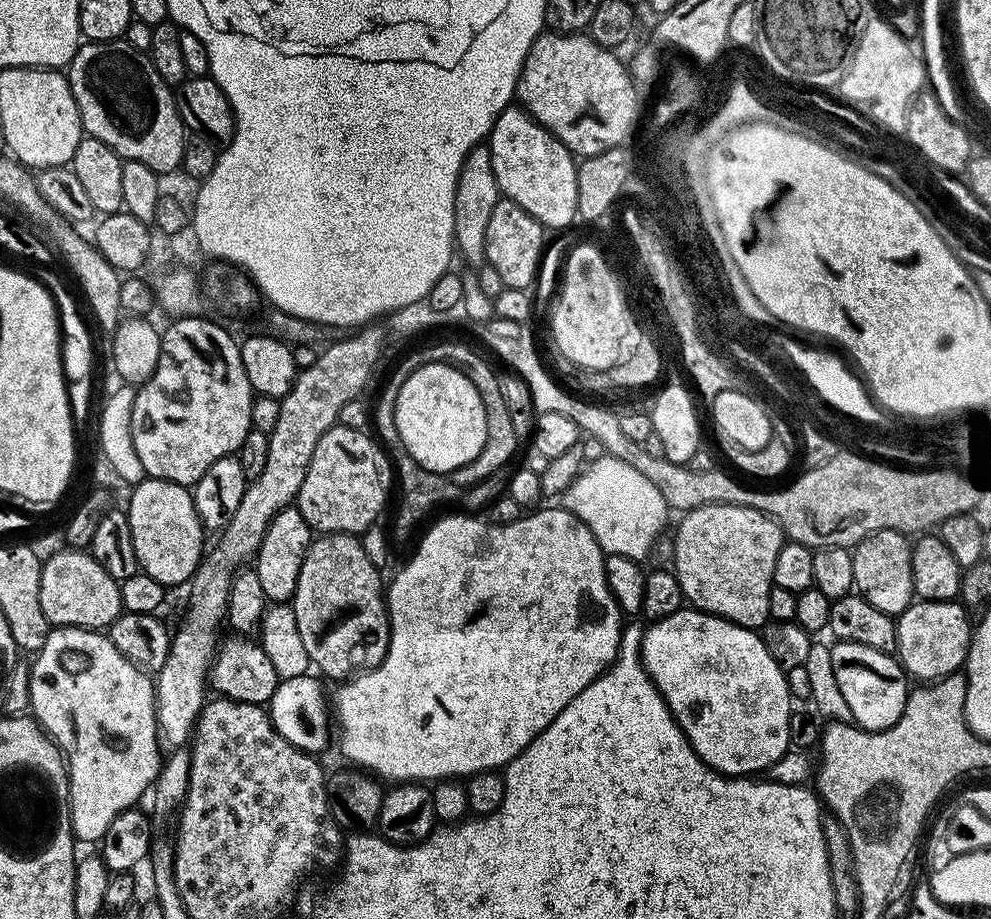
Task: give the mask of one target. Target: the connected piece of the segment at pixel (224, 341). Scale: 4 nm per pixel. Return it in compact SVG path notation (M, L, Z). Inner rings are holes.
M203 315L181 316L173 319L171 321L172 325L168 329L166 327L163 329L160 338L158 366L147 382L136 388L132 414L134 448L138 452L138 459L144 467L145 477L153 480L165 480L166 482L174 482L175 484L194 486L198 482L198 478L202 478L202 474L206 474L206 470L210 470L210 466L214 466L214 462L218 462L218 458L231 456L239 452L242 442L246 438L246 434L253 431L250 410L252 409L254 393L250 386L250 378L246 378L246 366L242 366L242 354L240 353L237 337L232 337L222 325L215 324L212 320L204 319L205 317Z

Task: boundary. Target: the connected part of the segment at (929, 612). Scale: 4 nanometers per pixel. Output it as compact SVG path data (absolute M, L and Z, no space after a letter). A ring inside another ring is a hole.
M917 599L896 620L896 643L895 655L898 657L905 673L913 681L931 682L941 680L950 674L961 671L968 659L968 648L972 644L973 621L965 610L964 605L956 600L921 600Z

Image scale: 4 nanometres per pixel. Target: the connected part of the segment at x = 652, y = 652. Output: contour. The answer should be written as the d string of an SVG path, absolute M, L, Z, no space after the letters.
M685 606L679 612L670 614L666 618L651 621L644 628L640 659L644 661L648 677L652 679L654 686L662 694L666 706L672 711L672 717L686 734L690 746L698 754L698 758L709 764L714 771L720 772L723 776L751 777L753 774L763 773L774 762L778 762L778 758L782 758L782 754L789 752L788 727L790 726L790 716L794 711L794 697L791 690L788 689L785 669L780 668L778 662L774 662L774 658L770 658L770 650L766 650L764 637L759 631L731 624L730 621L723 620L721 616L712 616L708 612L701 612L691 606Z

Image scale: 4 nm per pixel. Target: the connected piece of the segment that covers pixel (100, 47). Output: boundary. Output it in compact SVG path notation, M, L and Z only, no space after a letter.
M127 39L81 43L66 69L68 85L78 106L81 129L106 142L121 160L143 162L150 170L167 174L182 165L186 129L173 89L162 82L146 52L130 46Z

